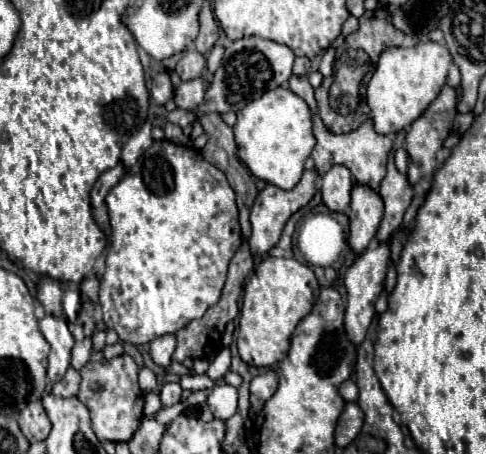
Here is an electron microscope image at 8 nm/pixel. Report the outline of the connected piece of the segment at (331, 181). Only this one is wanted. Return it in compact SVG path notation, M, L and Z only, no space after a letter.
M333 166L327 174L321 176L321 194L323 204L333 212L345 212L351 200L353 178L345 166Z

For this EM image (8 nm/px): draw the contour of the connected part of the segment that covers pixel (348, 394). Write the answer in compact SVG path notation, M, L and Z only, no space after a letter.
M351 380L343 382L339 386L339 394L343 396L345 402L355 402L357 400L357 386L355 386L355 382L351 382Z

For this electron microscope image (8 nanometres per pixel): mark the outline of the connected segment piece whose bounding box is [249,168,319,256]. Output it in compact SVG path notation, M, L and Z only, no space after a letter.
M309 168L309 170L303 172L303 178L299 180L299 184L297 184L293 190L281 190L281 188L273 186L273 184L267 184L267 186L259 192L259 196L257 196L257 200L255 200L253 208L251 208L253 234L251 234L251 238L249 238L249 246L251 246L251 252L253 252L253 254L257 254L257 256L267 254L267 252L279 242L279 236L281 236L281 232L283 232L285 222L287 222L299 208L303 208L303 206L313 198L313 194L317 192L317 178L319 178L317 170L315 170L315 168Z

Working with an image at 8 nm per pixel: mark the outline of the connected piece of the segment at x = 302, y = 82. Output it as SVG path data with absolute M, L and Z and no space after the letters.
M291 76L291 78L289 78L289 82L287 82L287 86L289 86L289 90L291 90L291 92L295 92L297 96L301 96L301 98L309 104L309 108L311 108L313 112L317 110L315 98L313 98L313 88L311 88L311 84L309 84L307 76Z

